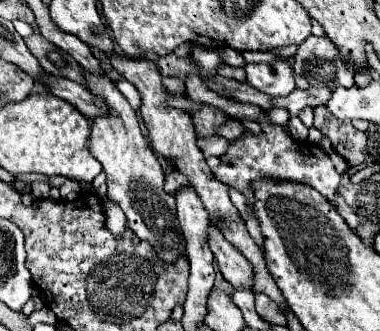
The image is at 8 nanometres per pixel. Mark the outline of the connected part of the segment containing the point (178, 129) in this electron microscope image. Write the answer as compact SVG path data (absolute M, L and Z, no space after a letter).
M113 55L111 57L111 65L127 79L131 81L141 97L143 97L143 105L141 105L141 117L149 129L149 141L151 141L151 147L157 155L161 157L167 157L175 163L177 171L181 171L189 181L191 185L195 187L199 199L203 201L207 213L209 213L209 221L219 225L221 233L225 235L225 239L253 265L253 291L263 291L267 293L277 305L281 311L287 309L285 305L285 299L281 295L281 291L277 289L273 277L269 275L267 267L265 267L265 259L263 259L263 253L261 249L257 247L257 243L251 239L251 235L247 233L247 227L245 227L245 221L241 219L237 207L231 203L229 199L229 193L227 193L227 185L223 185L219 179L215 179L215 175L211 173L211 169L206 163L206 160L201 153L201 149L197 146L197 137L193 133L193 123L191 123L191 115L183 109L173 109L167 105L167 89L161 81L161 73L157 69L157 65L149 59L127 59L127 57L119 57L119 55Z

